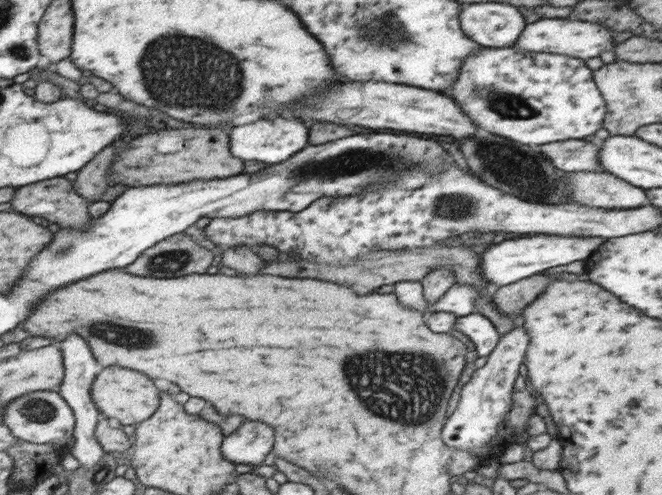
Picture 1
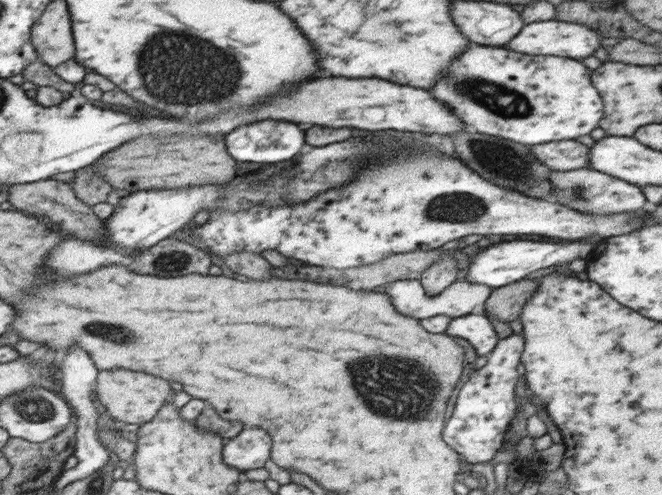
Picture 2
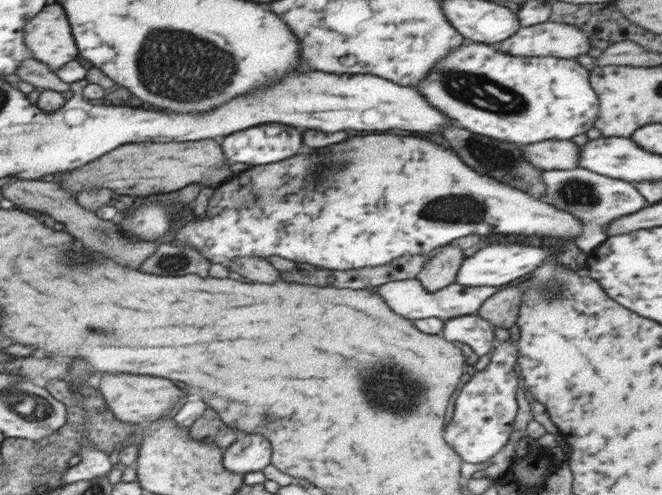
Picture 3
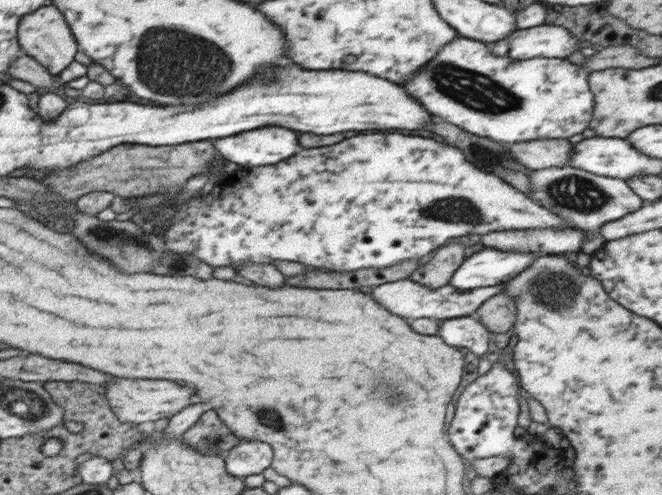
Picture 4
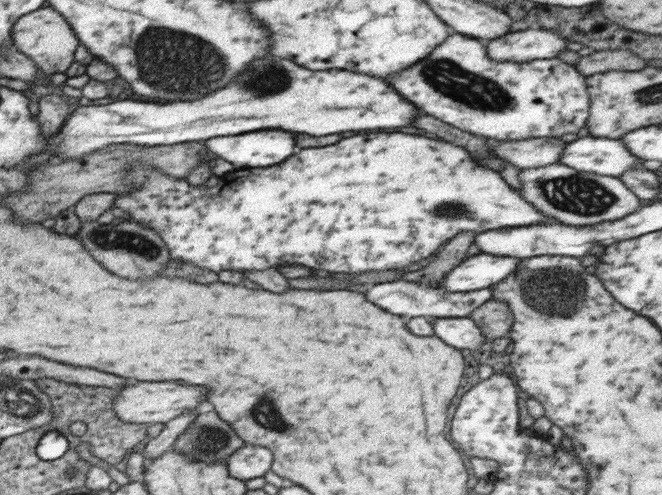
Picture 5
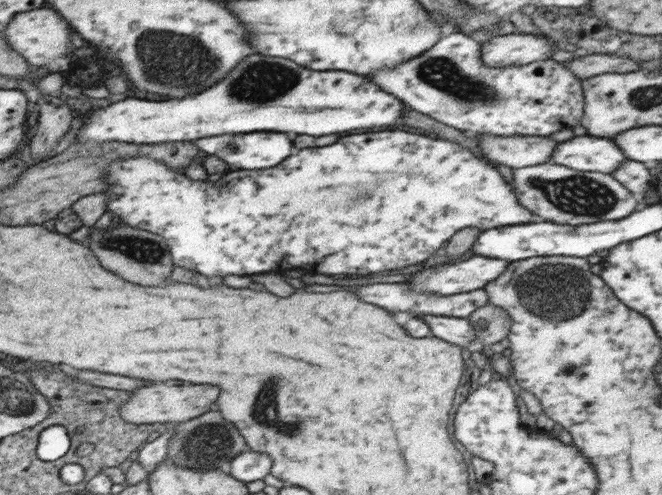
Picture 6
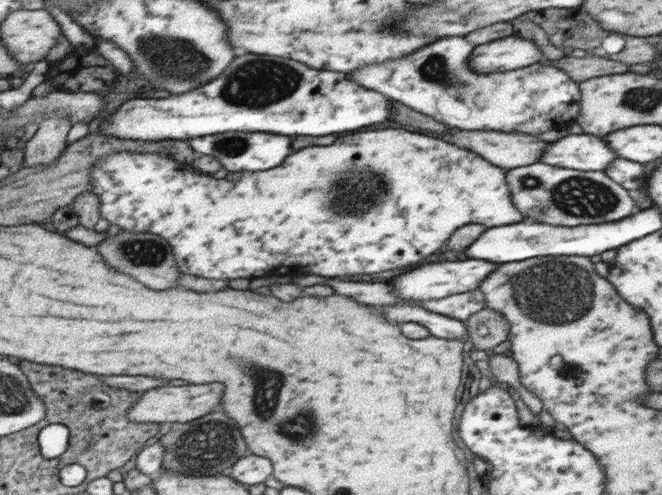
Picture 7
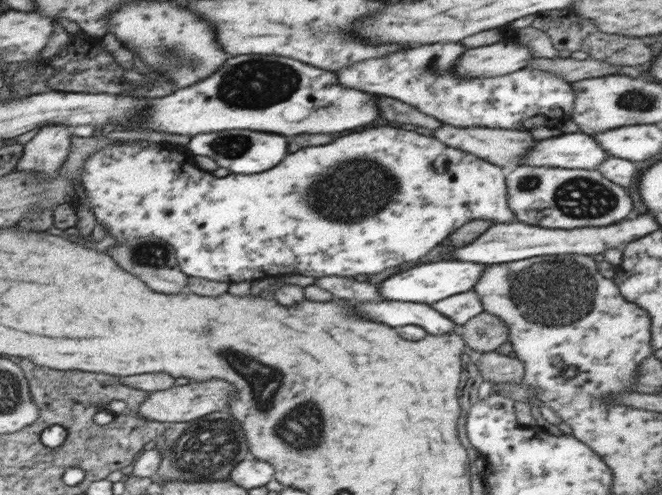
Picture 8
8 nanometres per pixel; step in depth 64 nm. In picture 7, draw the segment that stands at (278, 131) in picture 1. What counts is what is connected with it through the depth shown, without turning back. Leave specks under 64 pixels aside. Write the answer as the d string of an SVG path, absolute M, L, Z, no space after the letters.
M224 132L222 138L220 138L220 134L194 138L194 140L190 140L190 146L200 154L208 154L208 156L214 156L218 160L222 158L222 166L230 172L268 170L268 168L282 164L282 160L286 156L290 156L290 152L292 152L290 138L286 138L282 134L252 134L252 132L250 134L246 134L246 132Z

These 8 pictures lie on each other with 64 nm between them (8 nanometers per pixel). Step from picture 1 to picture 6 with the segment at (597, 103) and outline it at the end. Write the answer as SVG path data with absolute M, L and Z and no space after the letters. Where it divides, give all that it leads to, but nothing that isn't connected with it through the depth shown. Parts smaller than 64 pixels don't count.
M456 32L450 34L450 36L446 36L446 38L441 38L430 50L426 50L424 54L420 54L420 56L408 60L408 62L402 62L402 64L394 66L394 68L380 68L380 70L372 72L370 80L378 82L378 86L382 86L382 90L394 94L394 96L400 98L404 104L408 102L406 105L414 108L416 112L428 114L430 117L436 118L436 120L444 122L444 124L448 124L448 126L458 128L458 130L472 130L472 132L476 132L476 134L490 134L490 136L550 136L550 134L554 134L554 132L560 132L560 128L562 128L560 118L562 118L562 116L564 116L564 128L574 128L575 126L581 125L580 122L582 116L584 116L584 91L582 90L582 81L576 77L572 69L566 67L566 65L561 62L555 61L553 58L534 61L530 64L520 66L488 67L488 65L484 65L482 59L480 59L480 56L482 56L480 47L482 46L482 43L473 40L470 36Z

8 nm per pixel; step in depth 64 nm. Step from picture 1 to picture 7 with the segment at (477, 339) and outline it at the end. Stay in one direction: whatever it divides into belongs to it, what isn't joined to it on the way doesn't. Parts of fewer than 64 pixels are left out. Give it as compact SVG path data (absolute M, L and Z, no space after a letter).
M418 304L384 306L380 310L386 314L384 317L390 318L390 320L400 320L400 322L394 323L417 322L424 325L430 335L438 338L452 338L452 340L463 340L464 342L467 340L466 322L428 312L426 308L420 308Z

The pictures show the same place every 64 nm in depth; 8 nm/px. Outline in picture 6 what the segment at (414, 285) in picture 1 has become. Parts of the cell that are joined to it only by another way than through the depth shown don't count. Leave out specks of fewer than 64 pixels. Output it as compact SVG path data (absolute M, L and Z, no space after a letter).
M406 281L392 284L370 284L370 286L361 286L357 290L353 290L353 292L356 292L358 297L366 303L376 304L376 306L386 308L390 312L408 312L411 315L428 314L428 316L469 318L476 309L488 303L488 293L484 289L442 296L438 295L438 293L422 293L422 291L408 289L408 283Z

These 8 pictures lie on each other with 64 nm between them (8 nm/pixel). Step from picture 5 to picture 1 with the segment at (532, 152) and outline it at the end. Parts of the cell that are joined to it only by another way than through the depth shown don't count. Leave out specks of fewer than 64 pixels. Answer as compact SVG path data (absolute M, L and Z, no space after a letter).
M570 139L560 142L552 142L546 146L540 146L544 156L552 160L552 164L558 170L564 172L605 172L598 152L600 144L597 140Z

